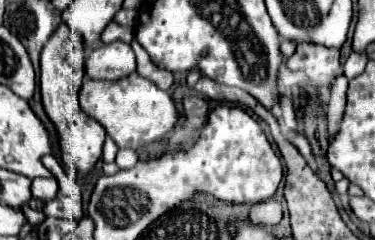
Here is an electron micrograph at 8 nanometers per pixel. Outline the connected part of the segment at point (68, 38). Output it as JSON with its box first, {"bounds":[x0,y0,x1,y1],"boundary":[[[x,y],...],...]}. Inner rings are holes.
{"bounds":[40,22,106,172],"boundary":[[[62,22],[50,36],[50,40],[44,44],[40,66],[42,66],[40,76],[42,104],[46,114],[54,122],[56,130],[60,132],[59,148],[62,163],[78,172],[88,172],[102,156],[106,130],[94,118],[88,118],[88,114],[80,110],[78,102],[78,92],[84,78],[84,40],[76,32],[70,32],[68,26],[64,26]]]}

